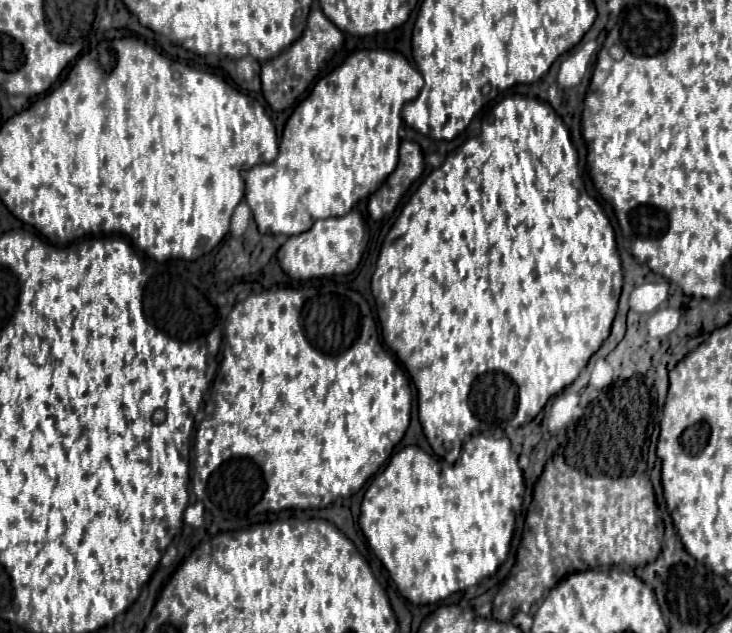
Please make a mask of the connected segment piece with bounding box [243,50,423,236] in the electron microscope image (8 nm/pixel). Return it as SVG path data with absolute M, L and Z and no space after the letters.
M363 50L353 52L331 74L317 80L311 96L303 100L285 124L279 142L279 156L271 164L253 166L245 176L249 204L261 234L303 234L321 218L345 216L361 200L375 194L399 160L399 130L403 124L401 112L407 102L413 102L423 86L423 78L405 56L391 50Z

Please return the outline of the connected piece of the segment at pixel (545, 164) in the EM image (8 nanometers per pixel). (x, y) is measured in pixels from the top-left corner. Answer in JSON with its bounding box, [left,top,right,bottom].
[371,94,623,464]

